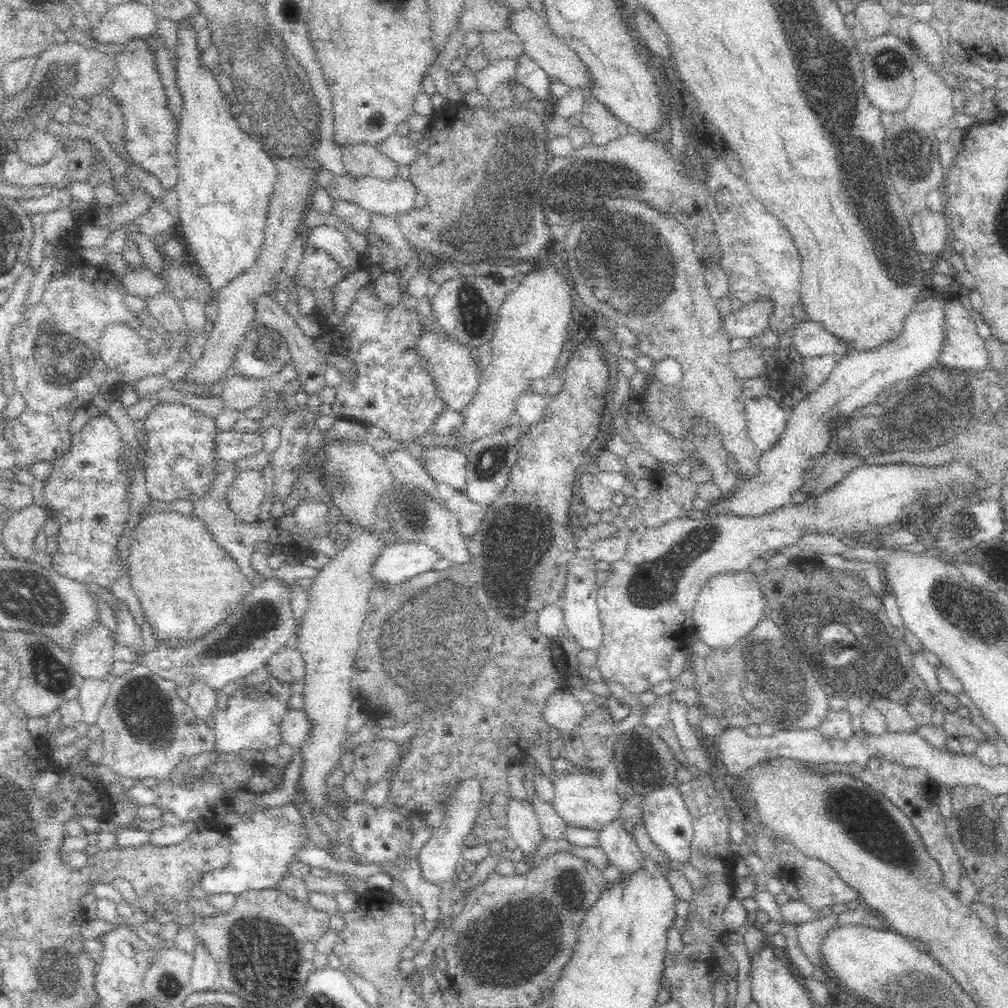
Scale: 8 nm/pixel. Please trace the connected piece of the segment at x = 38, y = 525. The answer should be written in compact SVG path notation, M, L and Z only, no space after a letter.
M33 504L19 510L17 513L9 514L6 518L5 527L1 530L6 548L5 554L12 554L17 559L32 558L36 554L33 545L34 540L36 540L38 532L44 530L44 524L48 522L49 518L53 517L50 515L50 510L46 504Z

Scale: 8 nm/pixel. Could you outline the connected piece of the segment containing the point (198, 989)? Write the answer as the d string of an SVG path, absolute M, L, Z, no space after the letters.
M197 945L193 958L190 976L193 993L209 993L216 988L218 964L204 951L202 945Z

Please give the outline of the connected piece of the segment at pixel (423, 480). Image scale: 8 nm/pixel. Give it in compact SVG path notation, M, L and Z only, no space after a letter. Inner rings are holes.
M406 447L388 451L380 457L382 457L393 477L406 480L410 484L416 484L420 492L432 496L434 502L445 505L446 501L439 497L433 479L426 473L421 462L411 456Z

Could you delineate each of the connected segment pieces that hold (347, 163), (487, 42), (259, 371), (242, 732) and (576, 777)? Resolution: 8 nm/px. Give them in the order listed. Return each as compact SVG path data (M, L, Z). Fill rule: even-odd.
M368 143L342 145L343 164L354 176L371 174L386 180L397 174L397 164Z
M502 29L498 31L480 30L480 44L482 47L482 55L488 66L496 60L504 60L504 58L516 58L518 54L522 54L522 43L520 39L510 29Z
M253 317L231 357L230 375L250 380L275 378L291 361L284 346L283 337L276 329L266 327Z
M268 669L268 678L262 684L243 685L228 695L226 707L215 711L216 744L222 752L235 752L243 749L264 752L277 748L283 742L282 721L292 710L290 698L297 692L294 682L278 678Z
M588 770L581 771L579 774L555 775L553 789L554 796L552 796L551 804L566 826L600 832L606 824L619 816L619 810L623 804L616 789L605 782L602 775Z

